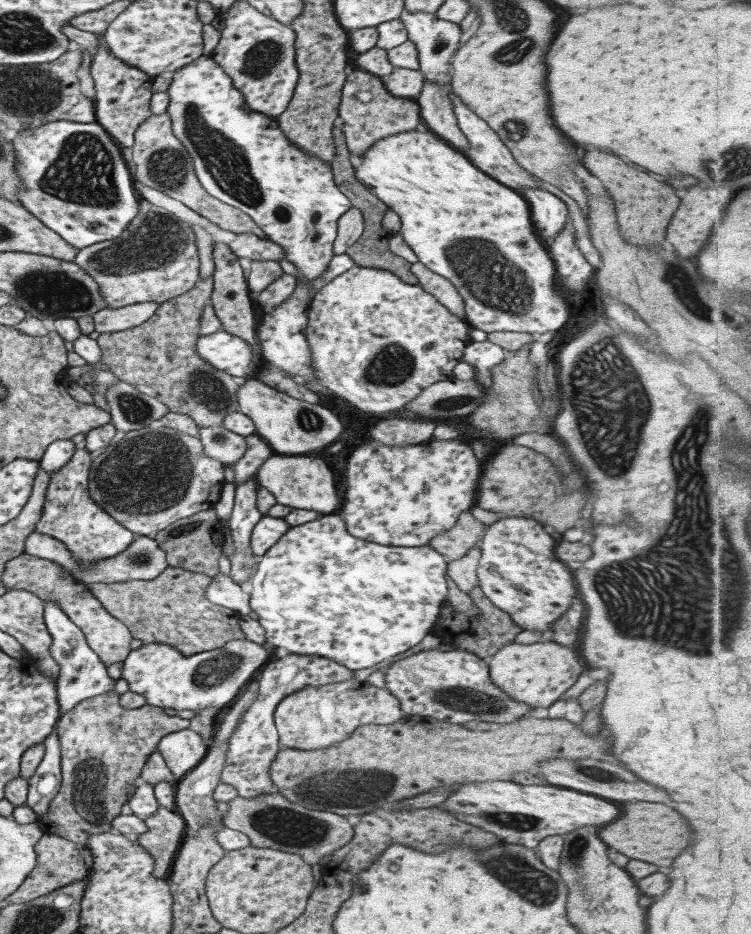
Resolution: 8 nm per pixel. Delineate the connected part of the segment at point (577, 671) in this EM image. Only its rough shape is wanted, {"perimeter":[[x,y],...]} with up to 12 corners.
{"perimeter":[[547,638],[511,642],[486,662],[494,686],[533,710],[586,670]]}

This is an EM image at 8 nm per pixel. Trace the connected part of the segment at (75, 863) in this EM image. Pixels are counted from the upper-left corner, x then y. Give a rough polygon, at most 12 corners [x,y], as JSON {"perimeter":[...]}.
{"perimeter":[[45,830],[37,863],[5,904],[81,881],[93,866],[88,846]]}

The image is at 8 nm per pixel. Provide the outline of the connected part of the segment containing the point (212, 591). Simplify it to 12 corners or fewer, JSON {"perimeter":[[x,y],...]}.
{"perimeter":[[220,572],[205,595],[239,616],[251,612],[250,594]]}

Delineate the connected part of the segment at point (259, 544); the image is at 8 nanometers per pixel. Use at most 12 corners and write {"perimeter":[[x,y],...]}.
{"perimeter":[[263,515],[251,534],[261,558],[289,529],[283,518]]}

